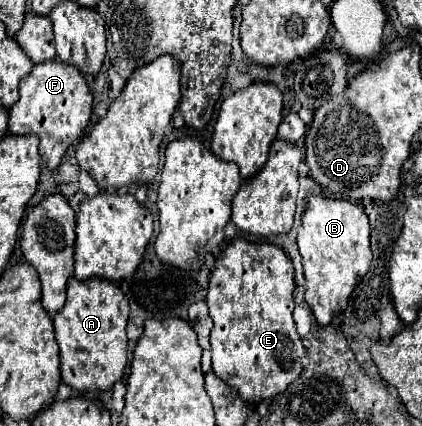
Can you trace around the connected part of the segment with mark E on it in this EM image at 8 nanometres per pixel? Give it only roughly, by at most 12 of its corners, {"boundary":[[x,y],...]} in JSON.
{"boundary":[[234,239],[210,275],[212,369],[246,403],[304,369],[294,267]]}

